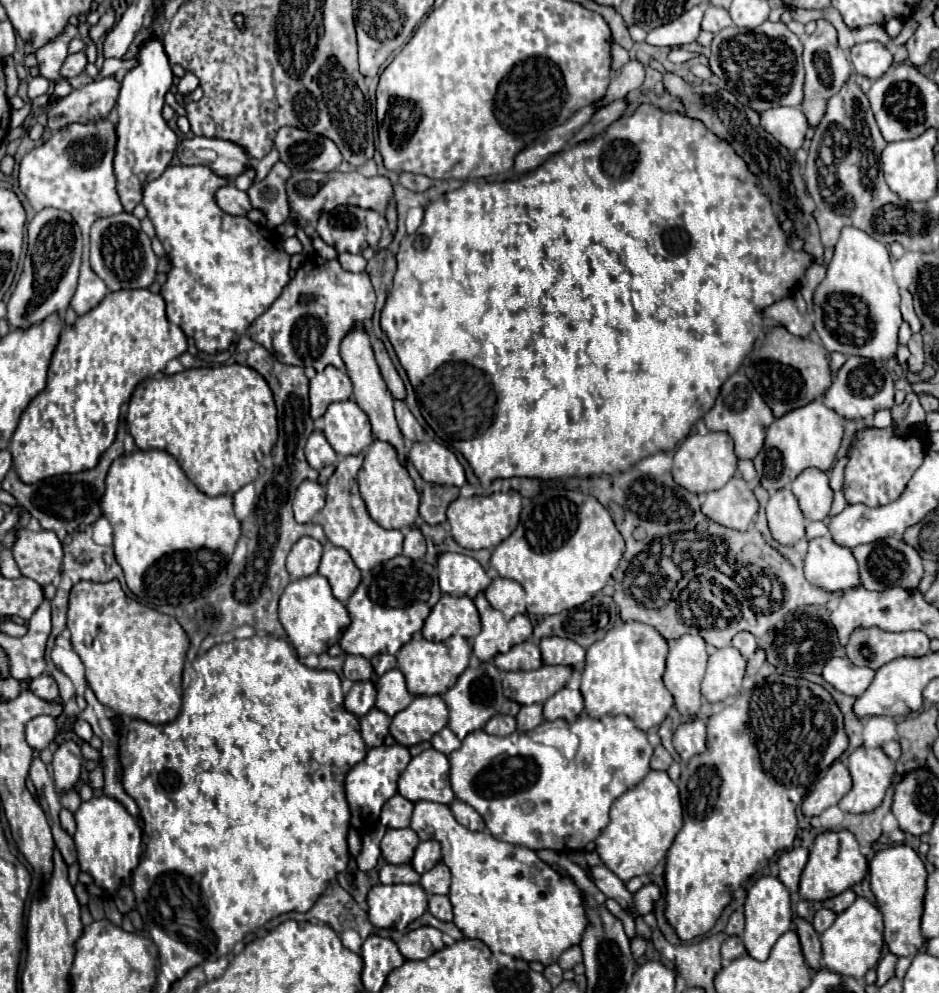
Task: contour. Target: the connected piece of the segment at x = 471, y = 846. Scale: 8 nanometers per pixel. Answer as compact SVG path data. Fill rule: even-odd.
M418 801L410 827L418 835L424 835L420 837L422 841L428 839L426 827L432 827L434 839L444 849L442 861L452 873L448 897L454 909L454 925L464 937L480 939L490 949L500 949L514 959L524 959L528 963L540 961L542 965L554 965L566 949L580 945L588 927L584 893L572 877L554 871L536 851L498 841L488 831L470 831L462 827L454 819L450 807L442 803ZM476 887L480 889L480 897L476 895Z

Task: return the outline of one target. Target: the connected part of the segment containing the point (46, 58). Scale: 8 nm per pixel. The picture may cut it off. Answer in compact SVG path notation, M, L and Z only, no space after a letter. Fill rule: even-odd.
M68 25L68 31L64 31L64 35L60 35L60 39L54 39L52 43L48 43L48 47L40 47L36 51L36 59L38 59L38 69L40 69L40 77L58 83L62 79L60 69L64 59L68 57L66 49L68 49L68 41L76 35L76 27Z

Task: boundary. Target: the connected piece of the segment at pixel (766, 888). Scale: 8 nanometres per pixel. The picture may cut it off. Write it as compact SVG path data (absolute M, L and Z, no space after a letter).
M760 877L746 897L746 929L744 929L744 947L750 957L756 961L766 961L776 939L792 929L792 909L790 909L790 891L780 883L778 877Z

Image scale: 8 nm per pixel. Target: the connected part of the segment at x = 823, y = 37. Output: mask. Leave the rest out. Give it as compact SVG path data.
M818 21L816 31L804 41L804 69L806 69L804 99L798 109L806 115L808 125L816 129L826 113L828 99L834 97L844 87L844 83L850 79L850 73L852 73L844 51L836 43L836 29L828 21Z

